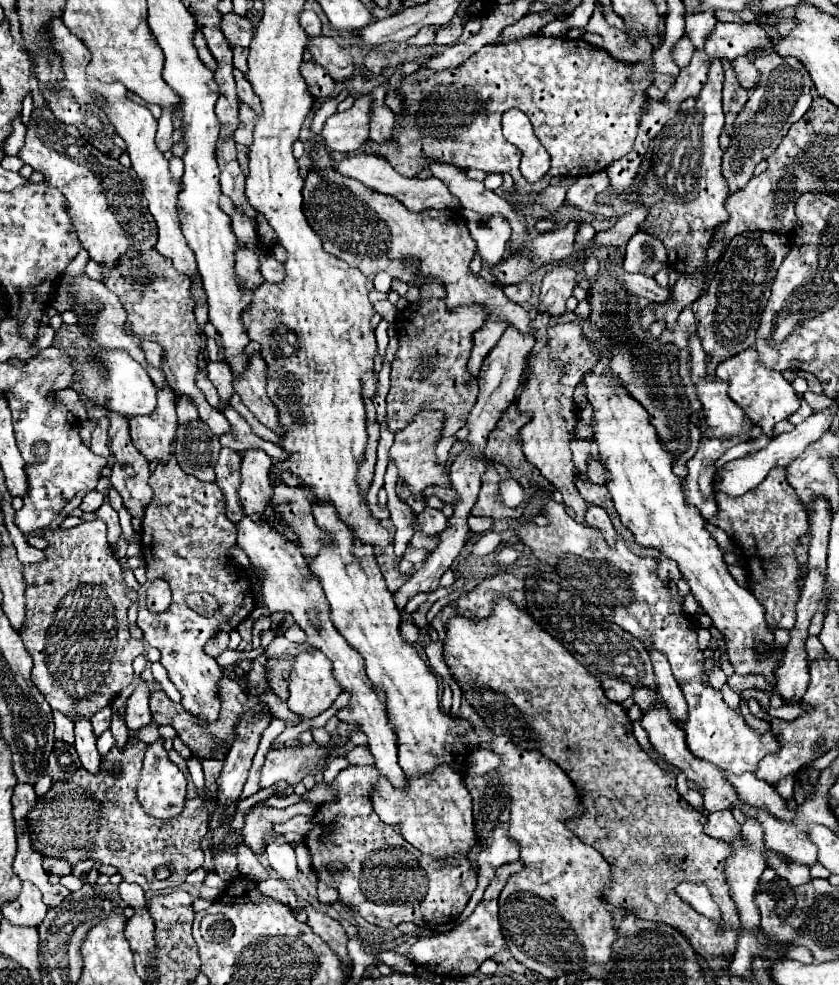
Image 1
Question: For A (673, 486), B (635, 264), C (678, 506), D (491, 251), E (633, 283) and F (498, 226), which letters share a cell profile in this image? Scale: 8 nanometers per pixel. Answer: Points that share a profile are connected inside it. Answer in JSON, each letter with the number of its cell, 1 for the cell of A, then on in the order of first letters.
{"A":1,"B":2,"C":1,"D":3,"E":4,"F":3}

